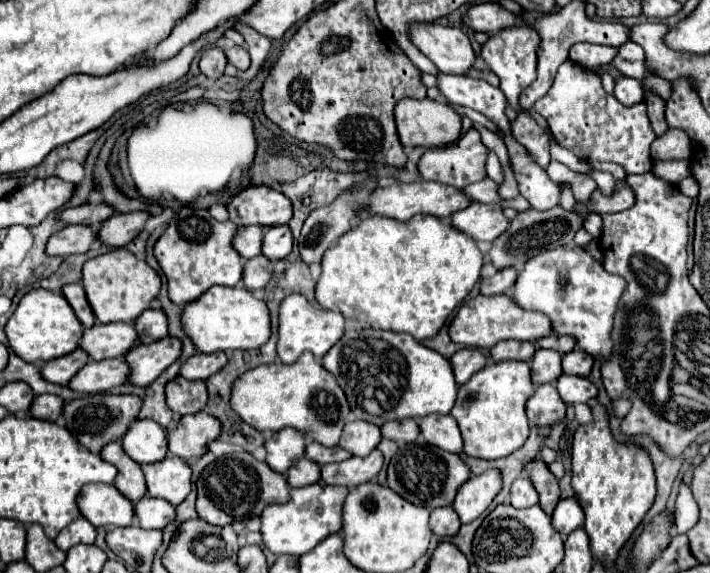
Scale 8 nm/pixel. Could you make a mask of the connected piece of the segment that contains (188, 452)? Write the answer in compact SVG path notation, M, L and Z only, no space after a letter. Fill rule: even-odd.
M207 412L181 416L177 424L167 430L169 452L183 460L203 456L207 452L207 446L219 436L219 432L221 424Z

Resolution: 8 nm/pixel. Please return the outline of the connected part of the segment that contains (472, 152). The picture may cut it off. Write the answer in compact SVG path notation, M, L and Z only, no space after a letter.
M469 130L465 136L461 136L459 140L455 140L453 144L445 146L445 148L435 148L435 150L427 150L421 160L419 160L419 174L421 180L427 182L441 182L447 186L455 186L455 188L465 188L473 182L479 182L485 178L485 162L487 162L487 148L481 142L481 136L477 130Z

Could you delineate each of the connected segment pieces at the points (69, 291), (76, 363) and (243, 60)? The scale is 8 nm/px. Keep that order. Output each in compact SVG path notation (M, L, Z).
M65 284L61 288L61 294L65 296L65 300L69 302L69 306L73 308L73 312L77 314L79 322L89 328L95 324L95 316L93 316L93 310L85 298L85 292L83 292L83 286L81 284Z
M75 350L67 356L61 356L61 358L55 358L55 360L49 360L49 362L43 362L41 364L41 376L47 380L47 382L53 382L53 384L61 384L61 386L67 386L67 382L81 370L81 366L85 366L89 360L89 356L83 352L83 350Z
M231 46L229 50L225 50L227 60L237 68L237 70L247 70L249 68L249 54L245 48L239 46Z

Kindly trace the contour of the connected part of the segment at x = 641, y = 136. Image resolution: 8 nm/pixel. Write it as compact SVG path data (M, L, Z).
M571 60L563 62L551 90L545 98L539 98L533 110L549 118L553 138L583 160L617 162L625 166L627 174L645 174L653 166L649 146L656 136L649 126L646 105L639 102L637 106L623 106L615 96L603 90L595 72Z

